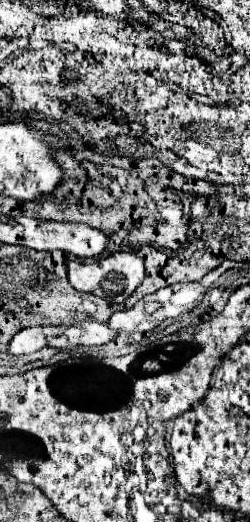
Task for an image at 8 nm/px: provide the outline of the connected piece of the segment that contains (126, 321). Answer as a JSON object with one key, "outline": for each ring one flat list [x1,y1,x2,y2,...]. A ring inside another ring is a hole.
{"outline":[[200,282,174,284,168,288,160,288,158,292,144,296,134,308,114,312,108,318,108,326,118,332,148,332,154,330,166,318,178,318,180,314,196,308,204,298,204,288]]}

